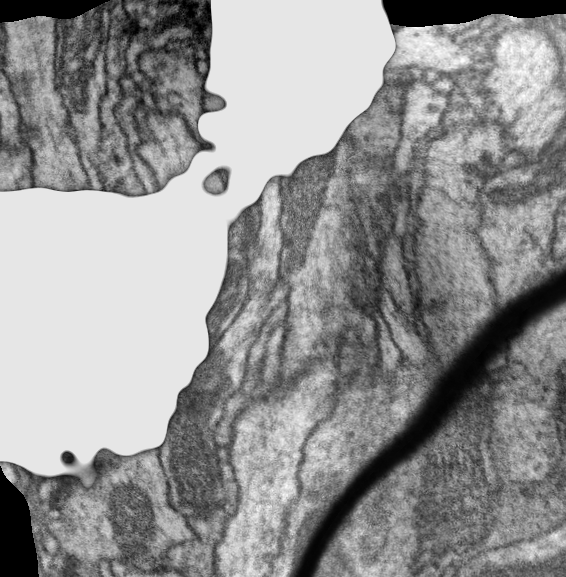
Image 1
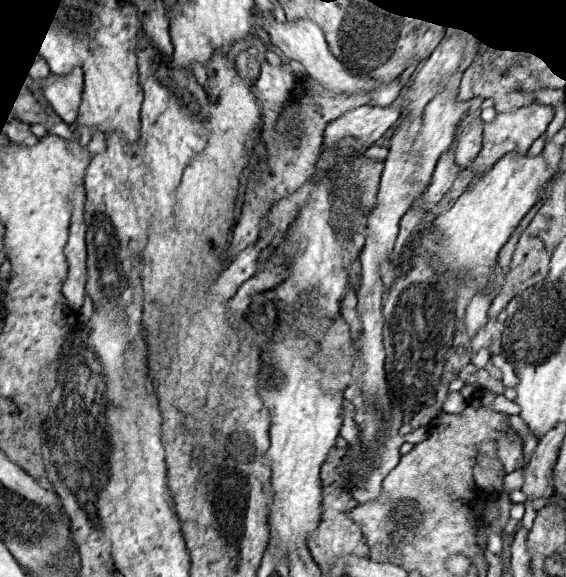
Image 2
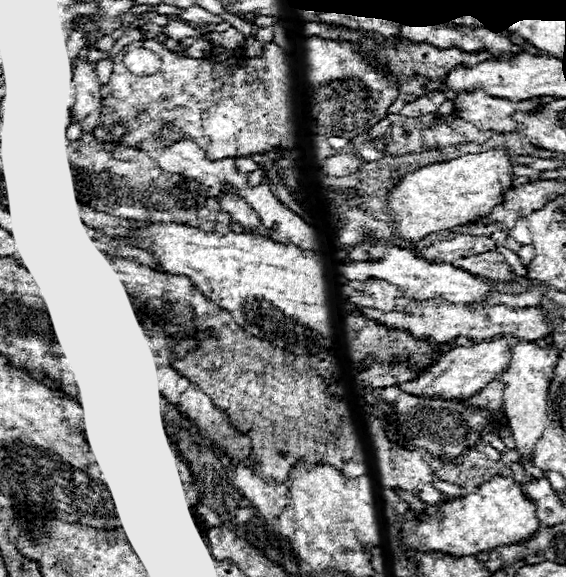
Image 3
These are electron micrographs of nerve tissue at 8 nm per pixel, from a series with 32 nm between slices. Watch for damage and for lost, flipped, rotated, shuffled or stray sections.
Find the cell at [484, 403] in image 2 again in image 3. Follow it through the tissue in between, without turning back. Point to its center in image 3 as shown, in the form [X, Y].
[247, 106]

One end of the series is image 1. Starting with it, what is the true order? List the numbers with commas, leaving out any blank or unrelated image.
1, 2, 3

